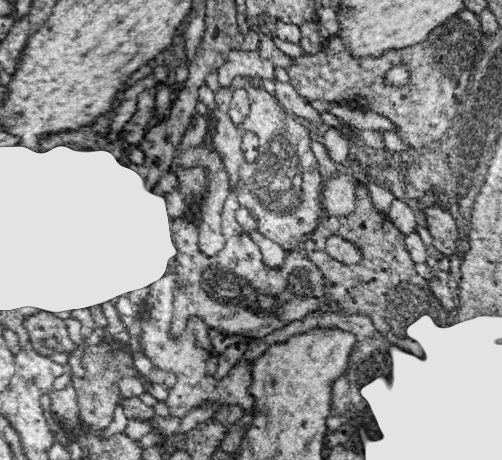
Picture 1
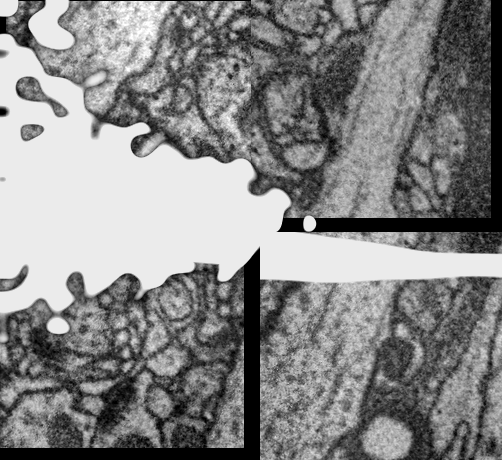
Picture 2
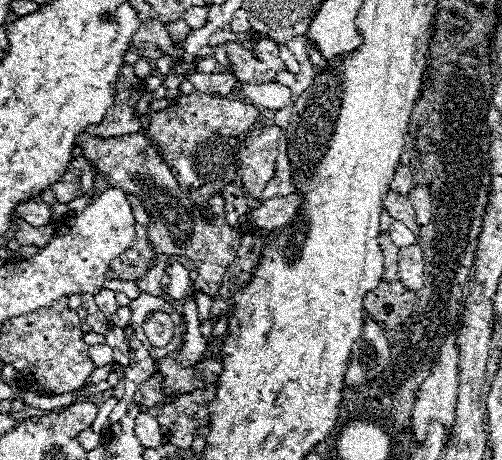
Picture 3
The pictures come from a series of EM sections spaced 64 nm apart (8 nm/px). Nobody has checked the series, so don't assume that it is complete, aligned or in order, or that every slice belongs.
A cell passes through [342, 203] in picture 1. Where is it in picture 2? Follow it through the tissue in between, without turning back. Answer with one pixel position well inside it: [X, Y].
[310, 156]

